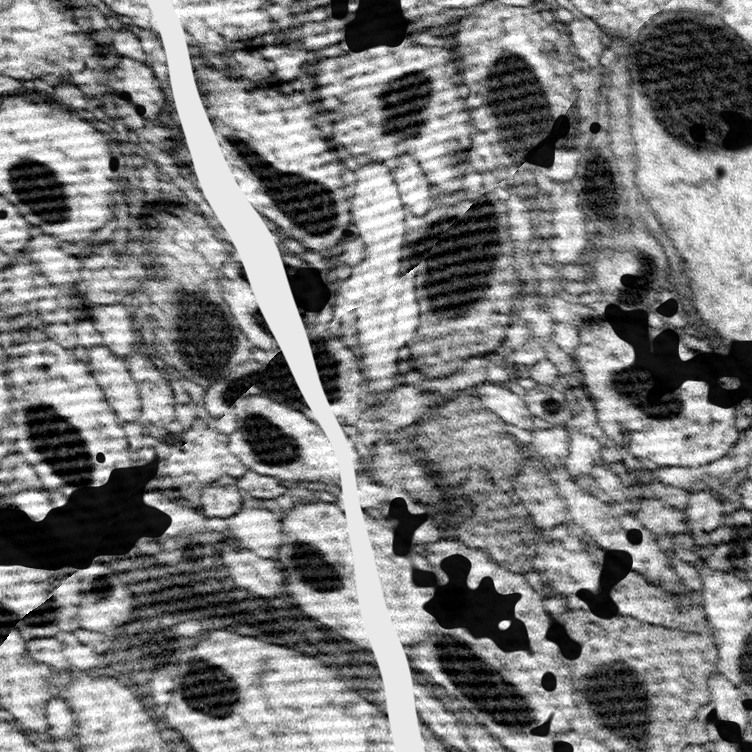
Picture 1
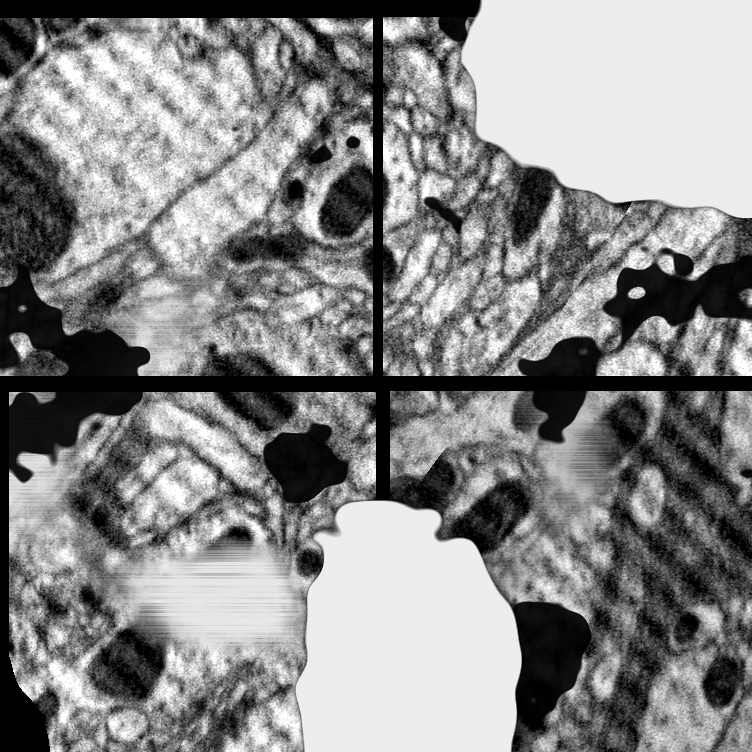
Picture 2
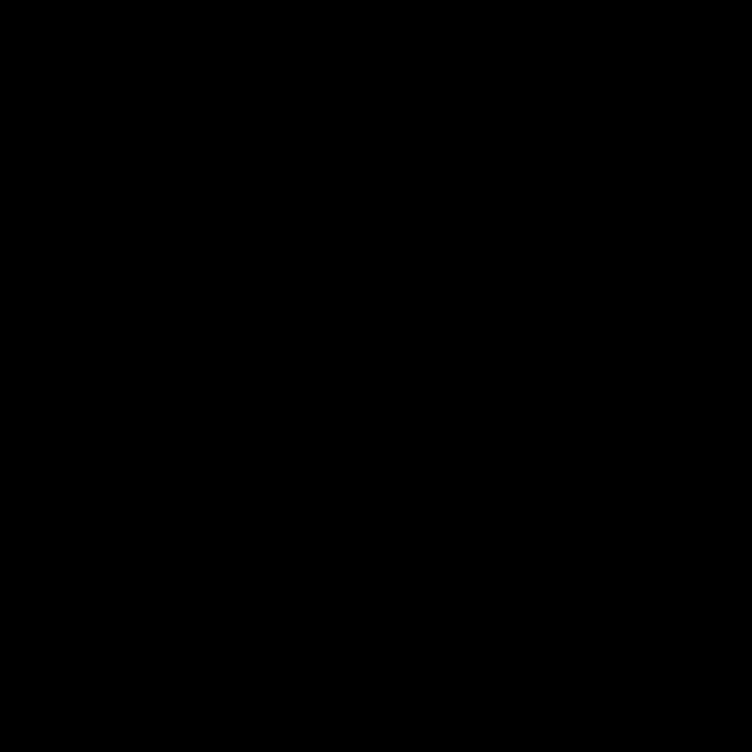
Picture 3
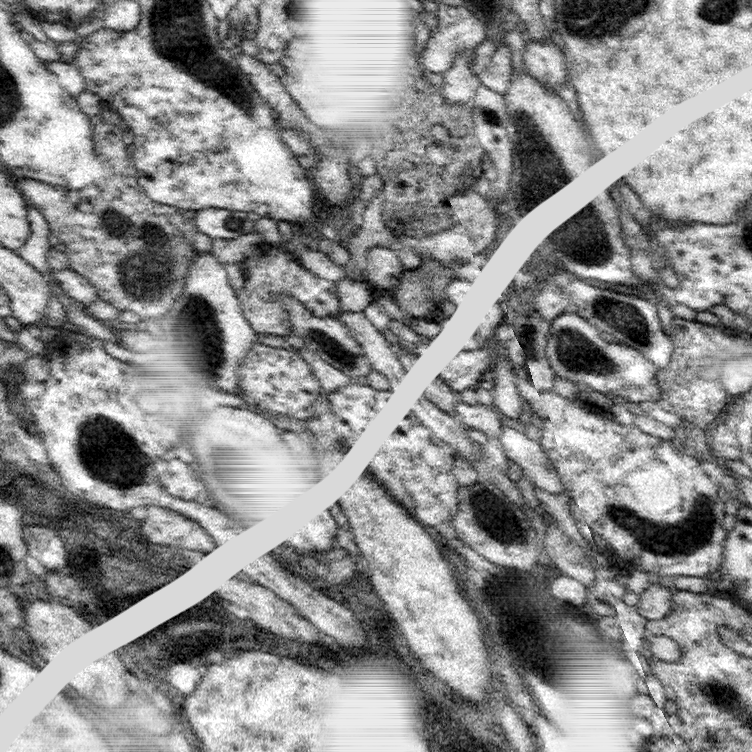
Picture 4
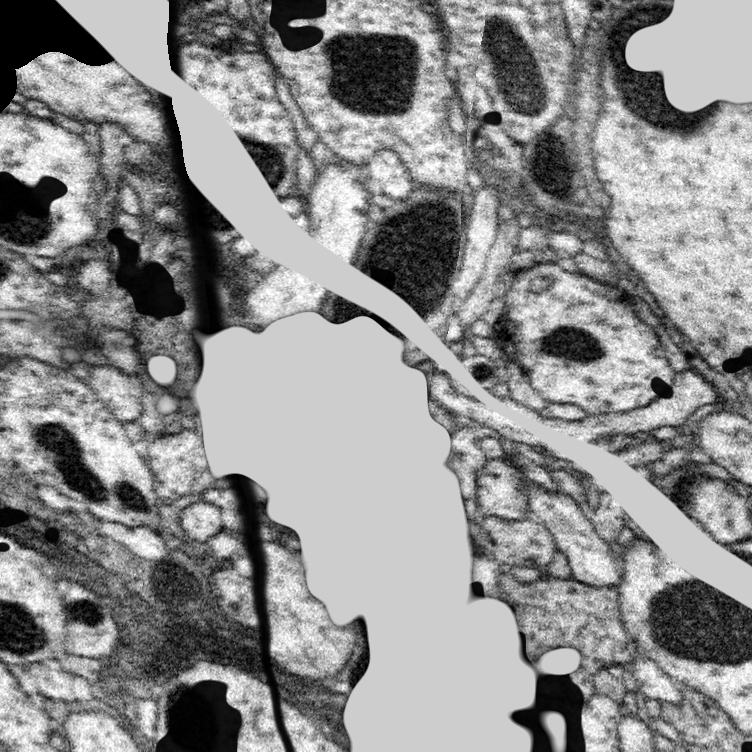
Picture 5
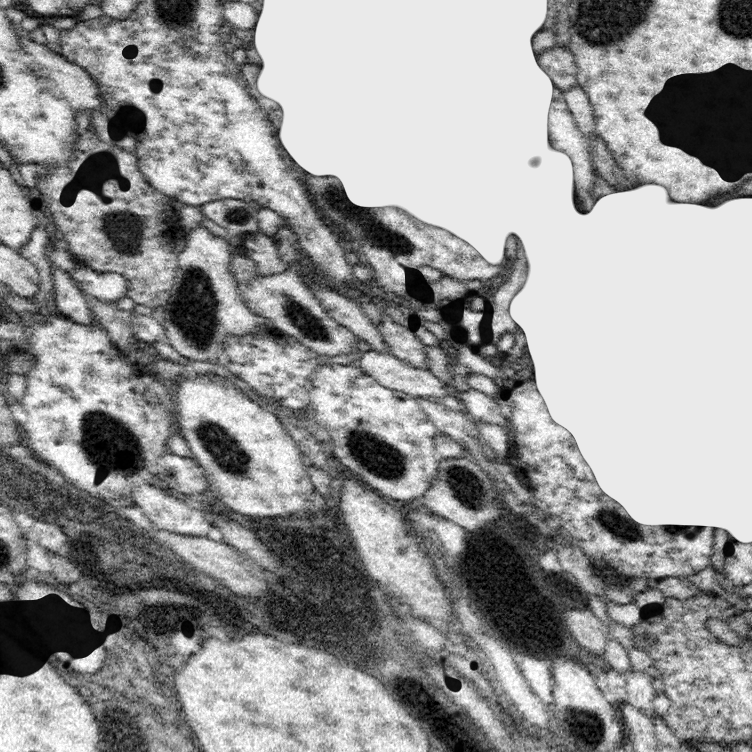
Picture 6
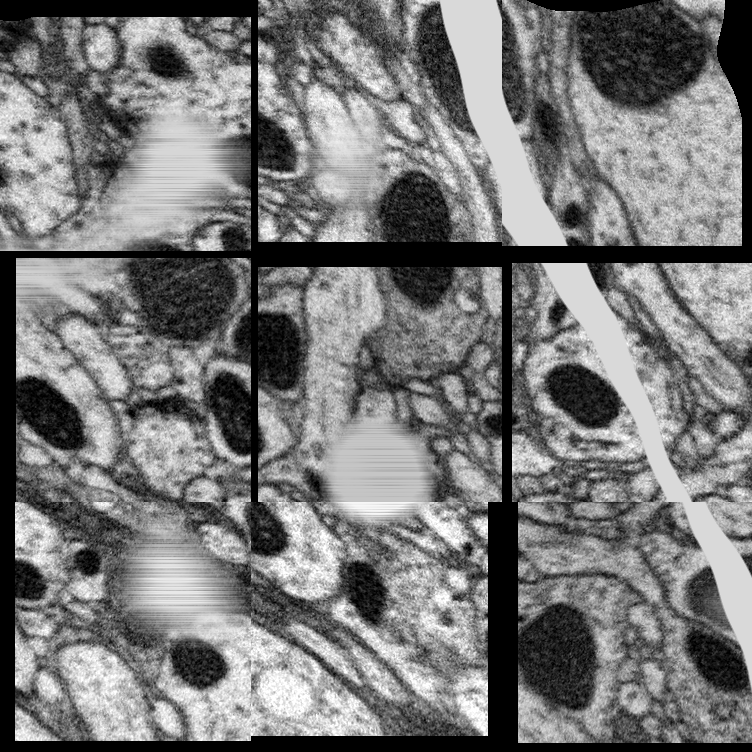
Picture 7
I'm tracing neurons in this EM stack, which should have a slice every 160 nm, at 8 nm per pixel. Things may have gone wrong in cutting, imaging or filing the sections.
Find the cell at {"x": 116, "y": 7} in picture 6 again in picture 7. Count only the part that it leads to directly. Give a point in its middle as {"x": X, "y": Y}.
{"x": 101, "y": 47}

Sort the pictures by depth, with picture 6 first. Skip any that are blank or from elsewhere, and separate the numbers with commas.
6, 4, 2, 7, 1, 5

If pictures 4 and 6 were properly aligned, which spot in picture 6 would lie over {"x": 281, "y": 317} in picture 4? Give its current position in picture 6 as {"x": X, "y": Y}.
{"x": 283, "y": 313}

